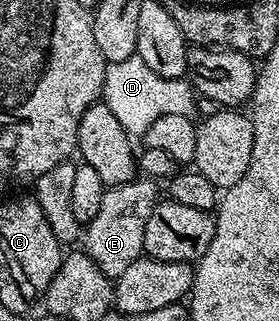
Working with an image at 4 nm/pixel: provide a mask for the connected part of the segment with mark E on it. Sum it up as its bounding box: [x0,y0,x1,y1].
[84,177,159,281]

